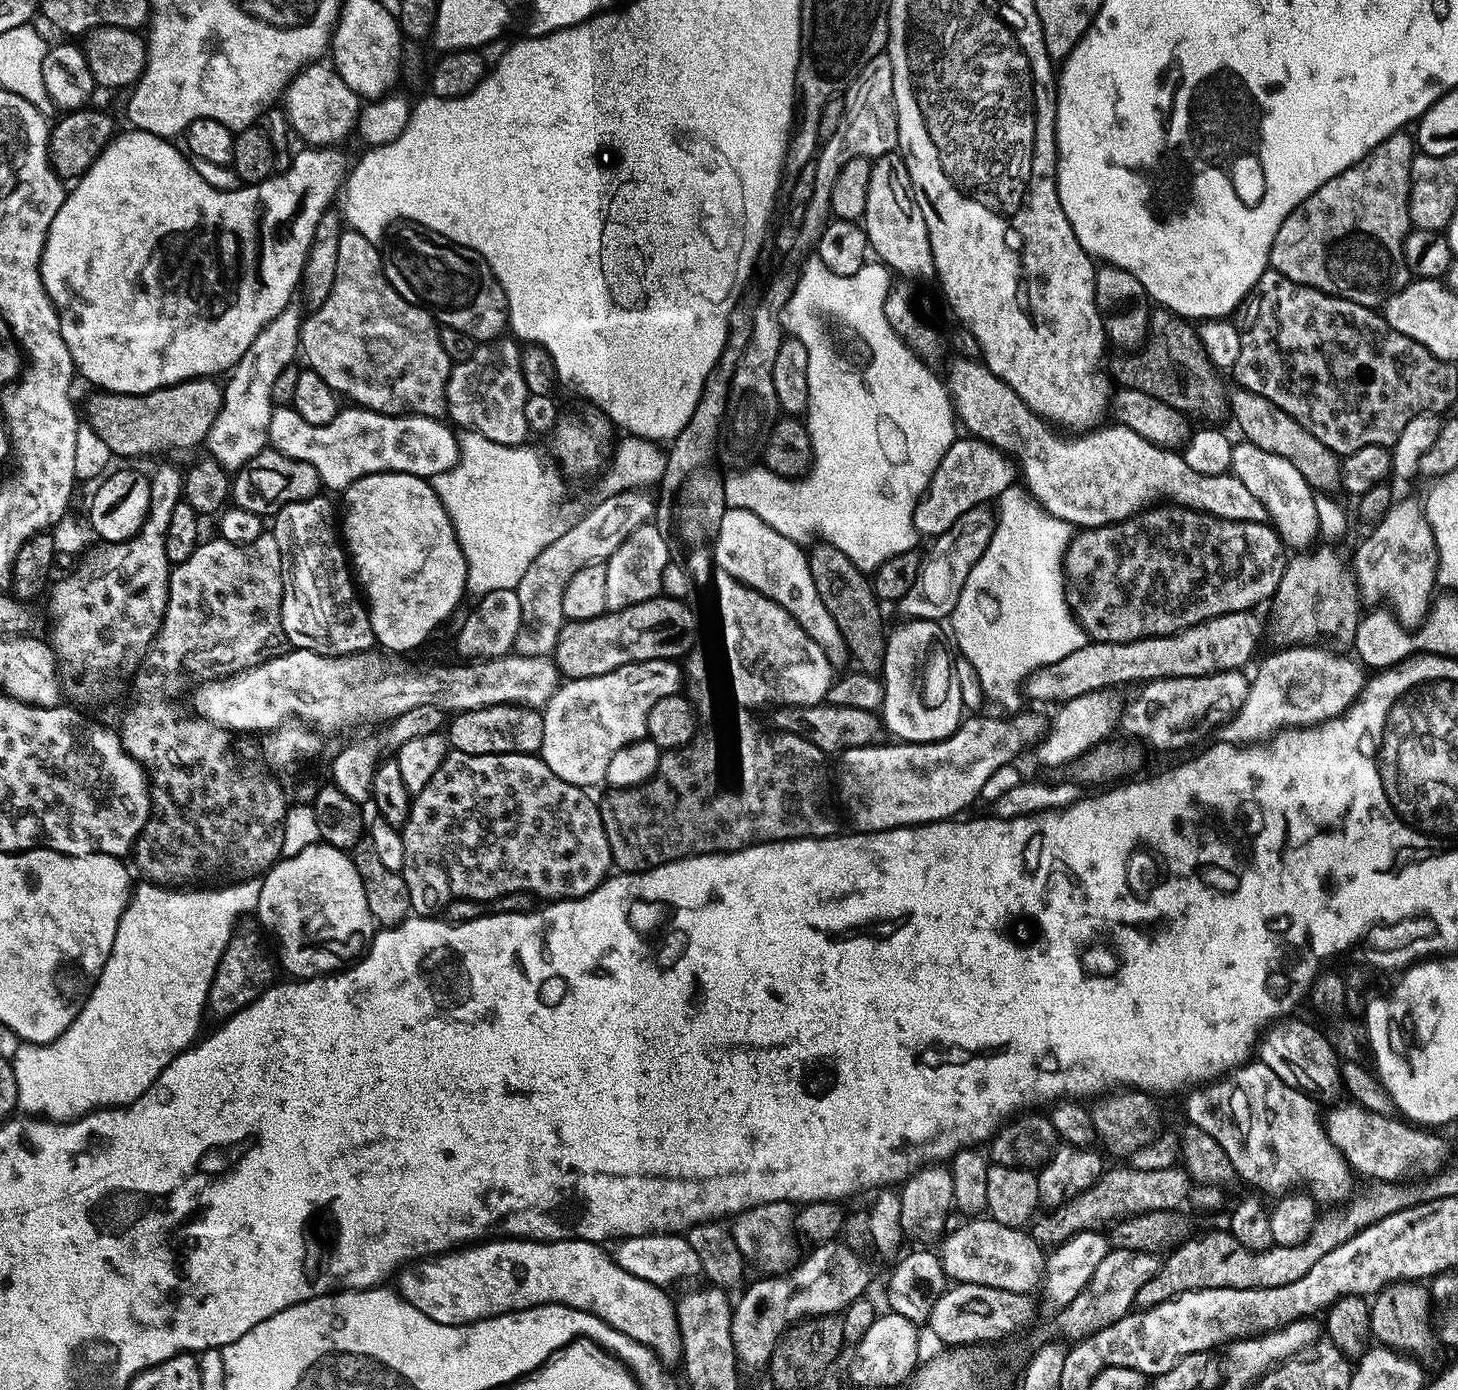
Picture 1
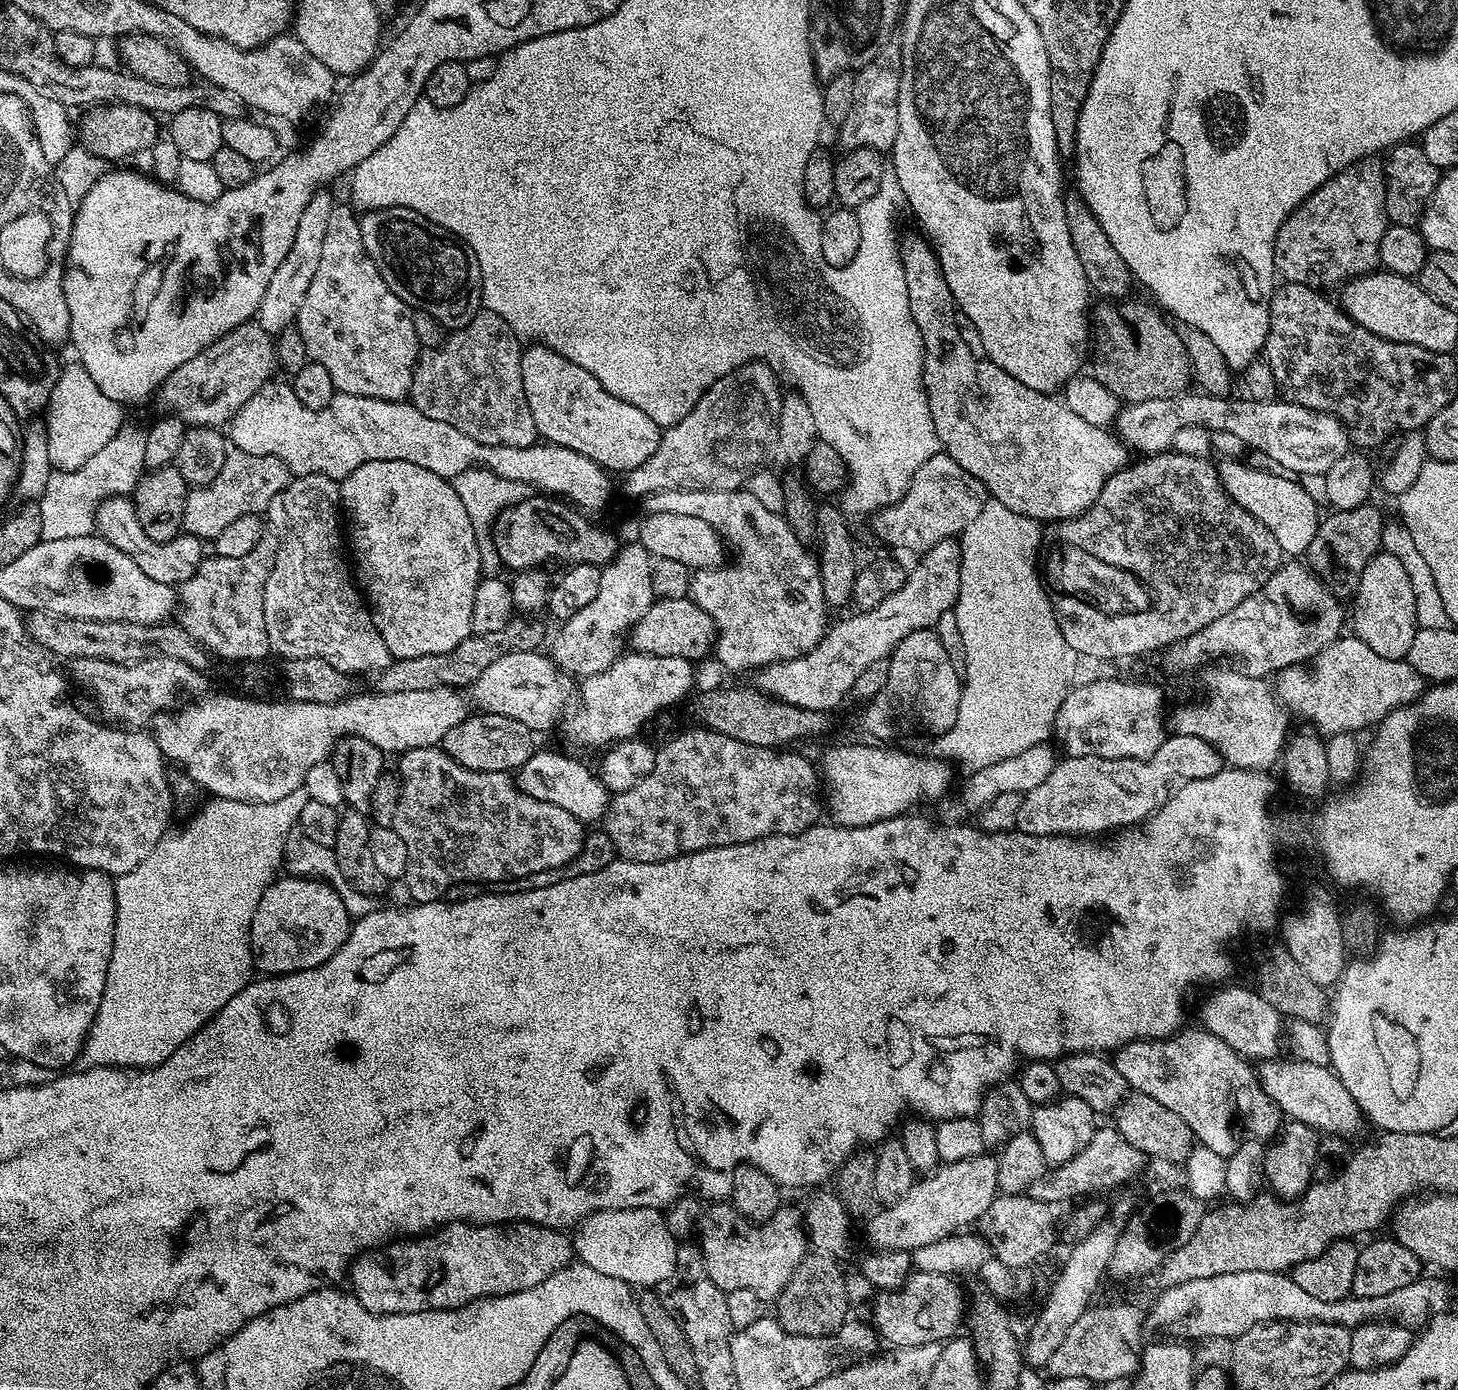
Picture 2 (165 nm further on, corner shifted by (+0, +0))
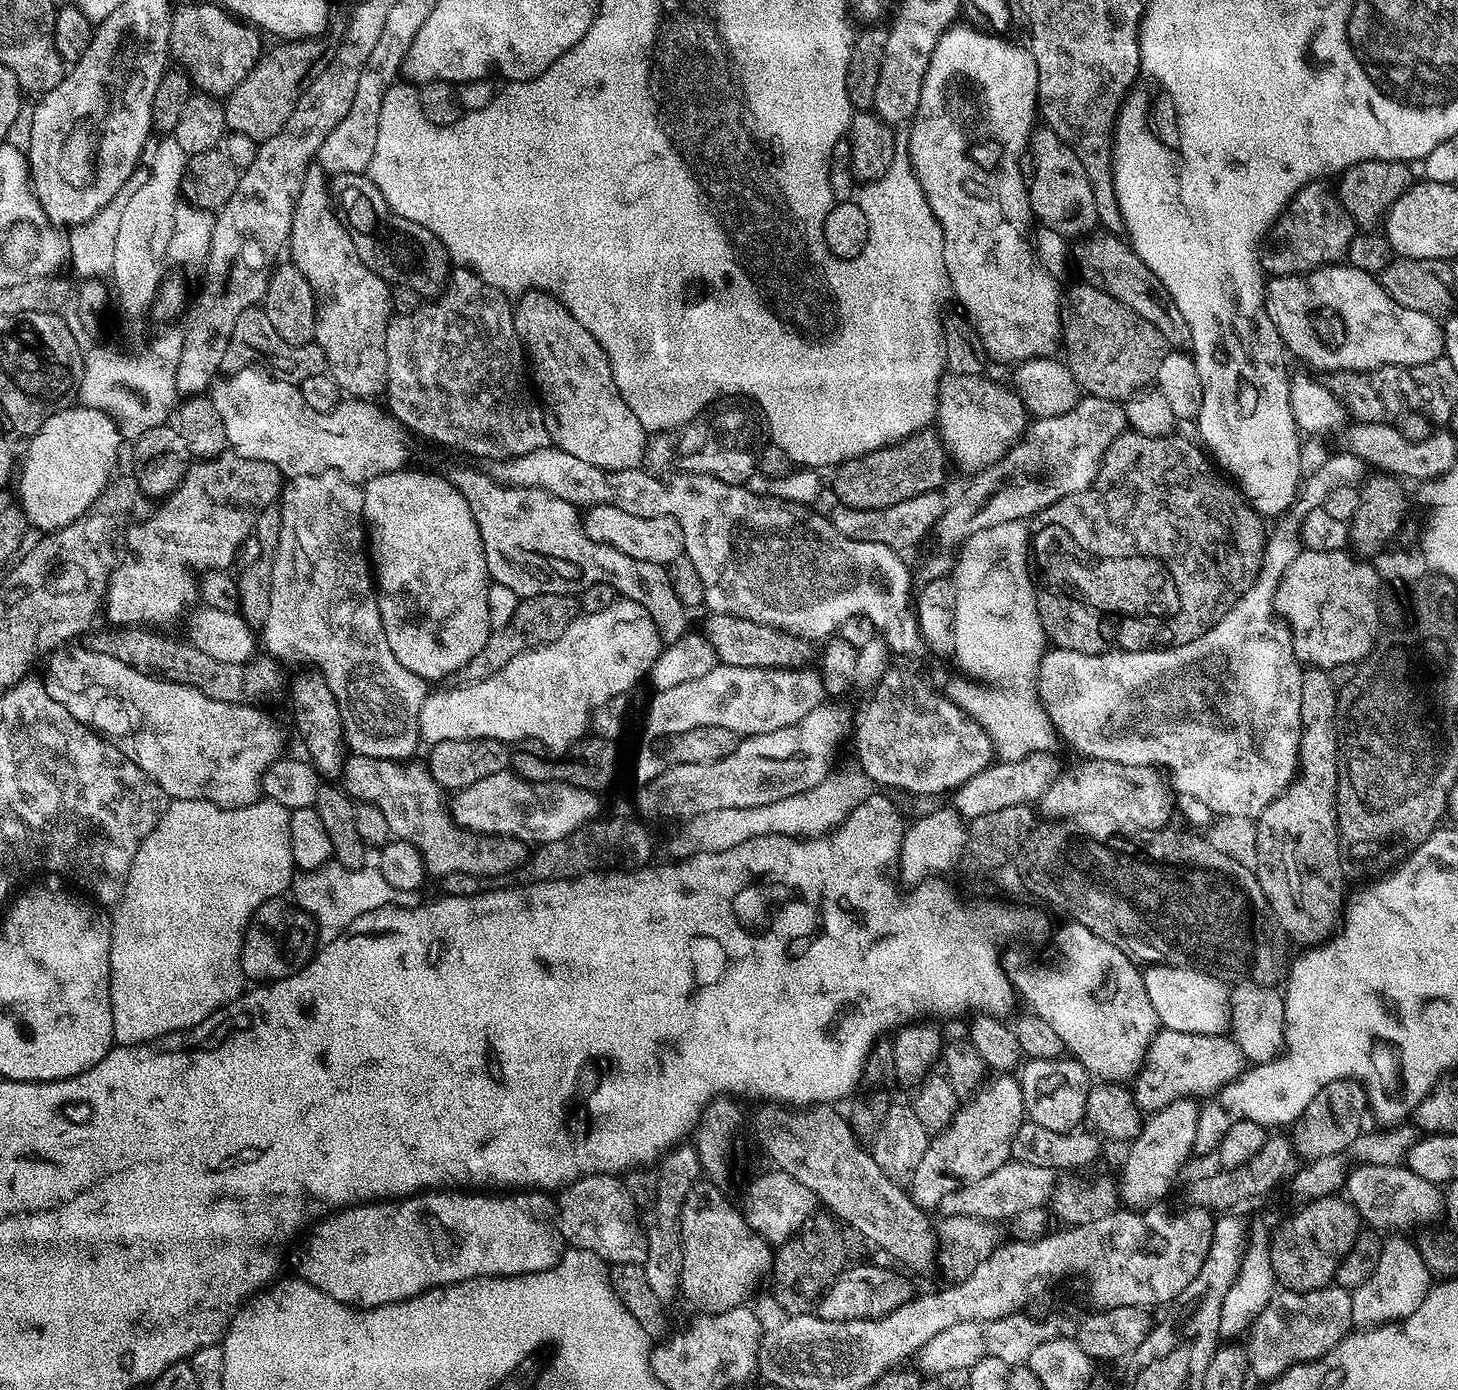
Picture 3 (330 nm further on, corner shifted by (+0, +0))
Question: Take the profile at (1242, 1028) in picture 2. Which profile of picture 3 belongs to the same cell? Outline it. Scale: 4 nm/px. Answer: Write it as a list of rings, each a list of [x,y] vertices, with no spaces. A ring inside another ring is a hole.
[[[1153,963],[1143,969],[1146,994],[1154,1006],[1156,1019],[1164,1028],[1186,1034],[1223,1036],[1229,1031],[1229,989],[1225,981],[1194,968]]]

